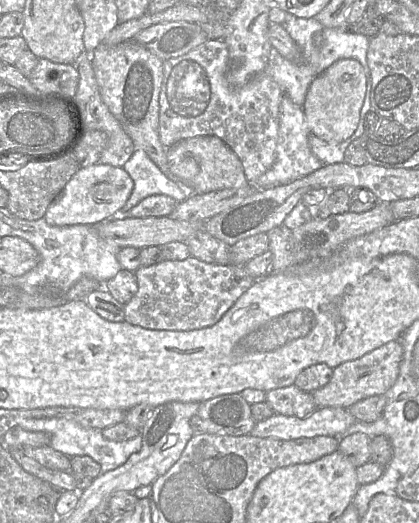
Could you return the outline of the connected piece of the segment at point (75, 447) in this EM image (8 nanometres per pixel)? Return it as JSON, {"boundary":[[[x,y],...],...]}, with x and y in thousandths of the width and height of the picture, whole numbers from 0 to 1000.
{"boundary":[[[150,799],[67,801],[45,811],[45,816],[76,826],[107,826],[119,832],[119,849],[129,860],[141,862],[165,876],[177,872],[212,872],[239,887],[241,902],[251,904],[296,887],[313,868],[329,864],[339,853],[339,834],[301,843],[267,843],[246,834],[239,820],[205,818],[184,807]]]}

